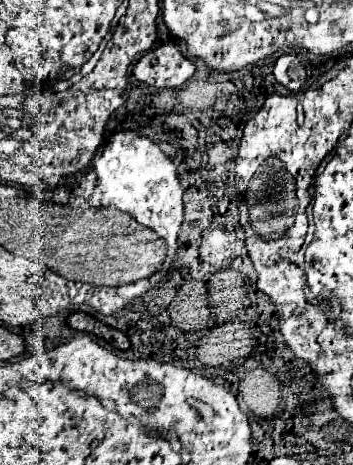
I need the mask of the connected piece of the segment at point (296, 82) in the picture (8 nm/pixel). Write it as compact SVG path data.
M295 52L281 54L275 62L273 74L275 74L279 84L283 84L285 88L289 88L293 92L299 92L307 80L305 62L301 60L301 54L295 54Z

